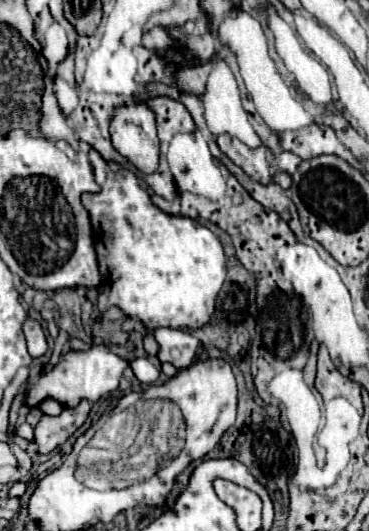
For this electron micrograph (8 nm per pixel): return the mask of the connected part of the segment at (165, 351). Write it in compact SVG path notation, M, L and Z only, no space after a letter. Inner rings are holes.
M157 329L159 361L171 363L173 367L189 367L199 347L199 339L179 329Z

